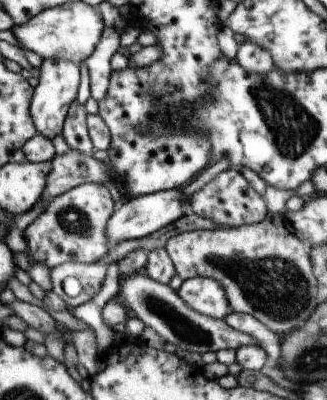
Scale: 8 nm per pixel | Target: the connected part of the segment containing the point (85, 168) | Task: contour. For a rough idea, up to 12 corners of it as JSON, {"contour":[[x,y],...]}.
{"contour":[[69,149],[51,161],[39,201],[76,185],[111,181],[107,162]]}

